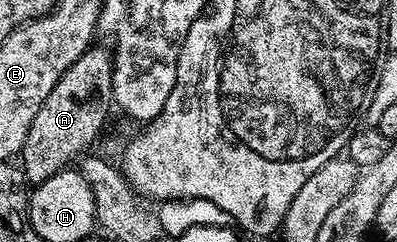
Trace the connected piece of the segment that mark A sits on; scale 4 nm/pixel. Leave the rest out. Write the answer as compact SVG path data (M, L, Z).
M91 45L74 61L72 68L60 76L56 88L48 92L48 100L40 104L40 112L36 112L20 151L20 169L26 175L27 183L37 184L48 180L53 174L77 163L89 151L86 149L101 136L102 125L112 111L114 100L114 60L107 47L105 50L98 45Z

